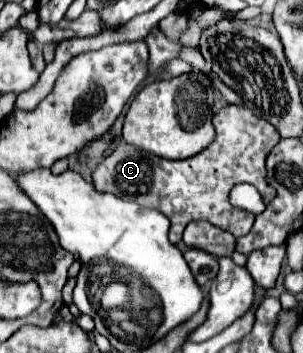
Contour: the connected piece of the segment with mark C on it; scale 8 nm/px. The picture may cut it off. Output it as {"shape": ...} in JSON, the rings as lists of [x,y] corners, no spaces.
{"shape":[[[229,104],[225,106],[223,110],[219,110],[215,116],[213,116],[213,124],[215,124],[215,142],[205,148],[203,152],[191,156],[191,158],[185,158],[185,160],[165,160],[165,158],[159,158],[155,154],[149,154],[149,152],[143,152],[139,150],[137,146],[131,146],[127,142],[121,142],[109,156],[105,156],[97,166],[95,170],[91,172],[91,178],[93,178],[93,184],[95,188],[99,188],[101,192],[113,192],[115,196],[123,198],[123,200],[133,200],[137,202],[139,206],[143,208],[157,208],[159,212],[163,212],[169,220],[171,220],[171,230],[169,230],[169,240],[173,244],[179,244],[181,242],[181,236],[183,236],[183,230],[185,226],[191,222],[191,220],[207,220],[227,232],[231,232],[235,238],[239,236],[245,236],[251,226],[253,226],[253,220],[255,220],[255,214],[247,212],[247,210],[241,210],[237,206],[233,206],[229,202],[229,192],[235,184],[241,184],[241,182],[249,182],[253,184],[259,192],[261,192],[261,198],[265,204],[269,204],[273,198],[275,198],[275,188],[267,184],[267,170],[265,170],[265,156],[267,152],[279,142],[279,132],[273,124],[269,124],[267,120],[251,114],[251,110],[247,110],[245,106],[237,106],[237,104]]]}

